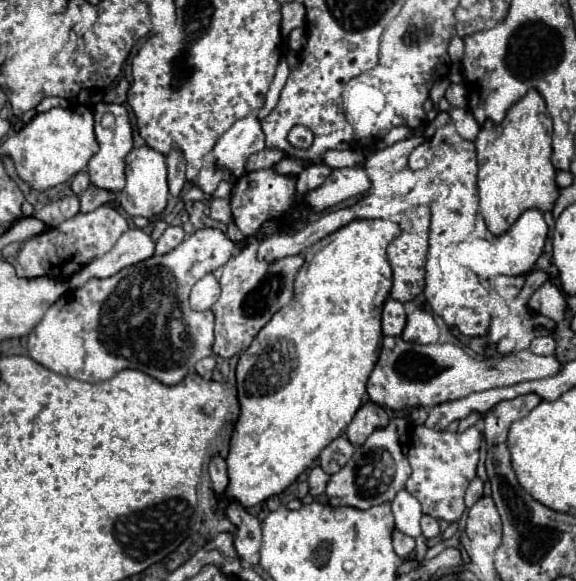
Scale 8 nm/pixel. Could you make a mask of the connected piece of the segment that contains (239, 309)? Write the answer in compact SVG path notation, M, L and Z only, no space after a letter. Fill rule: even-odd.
M234 222L228 224L226 236L232 242L244 242L246 244L242 248L242 252L238 252L236 256L232 256L224 264L224 272L222 272L222 278L220 278L222 296L212 306L212 312L216 316L214 354L216 356L222 356L222 358L232 358L234 354L244 352L250 346L250 342L254 340L254 336L264 328L264 324L284 304L288 304L292 300L292 296L294 296L294 290L292 290L294 276L302 268L304 256L302 254L296 254L296 256L286 256L286 258L274 260L274 262L260 262L256 258L258 240L254 236L244 236L234 226Z

